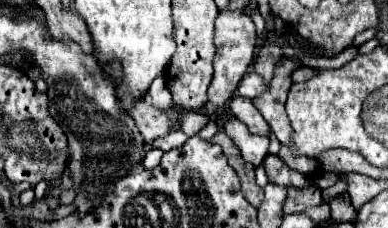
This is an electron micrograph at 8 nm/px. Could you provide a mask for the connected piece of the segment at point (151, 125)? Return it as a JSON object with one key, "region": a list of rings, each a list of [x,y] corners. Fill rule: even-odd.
{"region":[[[142,99],[130,109],[130,115],[138,123],[140,133],[144,135],[146,143],[154,141],[156,137],[166,135],[172,129],[172,121],[168,119],[168,115],[156,107],[146,107]]]}

